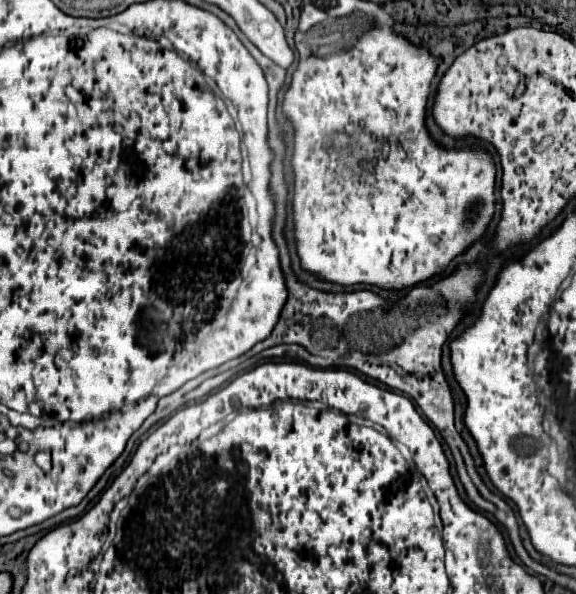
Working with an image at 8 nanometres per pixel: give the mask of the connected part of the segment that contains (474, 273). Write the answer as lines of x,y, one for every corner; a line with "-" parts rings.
243,38
241,42
249,50
249,54
255,58
255,62
261,66
261,70
263,70
263,74
267,78
267,84
269,84
269,134
267,134
267,140
269,140
269,148
275,150
275,158
271,162
271,180
269,180
269,190
271,190
271,196
275,200
275,216
273,216
275,226
271,228
271,232
273,232
273,240
275,240
275,244
279,248
279,254
281,254
281,268
285,272
285,282
287,282
287,290
289,290
289,298
287,298
287,302
285,302
285,306
281,310
277,326
273,328
273,332
271,332
271,336
267,340
263,340
263,342
259,342
255,346
255,354
259,354
259,352
263,352
263,350
267,350
271,346
277,346
277,344
299,344
317,360
317,364
313,364
317,368
353,368
353,370
369,376
369,378
373,378
377,382
383,382
385,386
389,386
393,390
399,390
399,392
405,392
407,396
411,396
417,402
417,406
423,410
427,420
437,430
441,430
443,434
453,436
457,447
448,442
446,438
444,440
455,460
457,475
463,484
463,488
465,488
465,492
467,492
467,496
469,496
469,500
479,510
491,514
497,524
507,528
511,546
513,546
517,558
521,560
521,564
531,568
533,572
545,576
545,570
551,570
551,568
547,568
543,564
535,564
529,558
529,554
525,552
523,544
521,544
521,538
519,538
517,518
515,518
513,510
507,506
507,502
501,496
495,496
493,492
489,492
487,486
481,482
479,474
475,472
469,448
461,440
461,436
457,434
457,430
453,426
453,398
451,398
449,384
447,384
447,380
443,376
443,370
441,370
441,364
439,364
441,348
443,348
445,340
449,338
449,334
453,332
457,322
463,318
461,310
467,310
473,304
475,290
477,290
477,286
479,286
479,282
483,278
481,266
479,264
461,266
455,274
445,276
439,282
415,286
409,292
405,292
401,296
395,296
391,300
393,306
389,306
387,300
383,300
379,294
375,294
371,290
361,290
361,292
353,292
353,294
325,294
325,292
317,292
317,290
309,288
307,284
297,282
295,274
287,266
289,262
285,262
287,242
279,234
281,228
283,228
283,220
285,220
287,186
285,186
283,172
281,172
283,140
277,134
275,104
277,104
277,90
283,86
283,80
285,80
285,70
281,66
277,66
273,60
269,60
267,56
263,56
247,38

